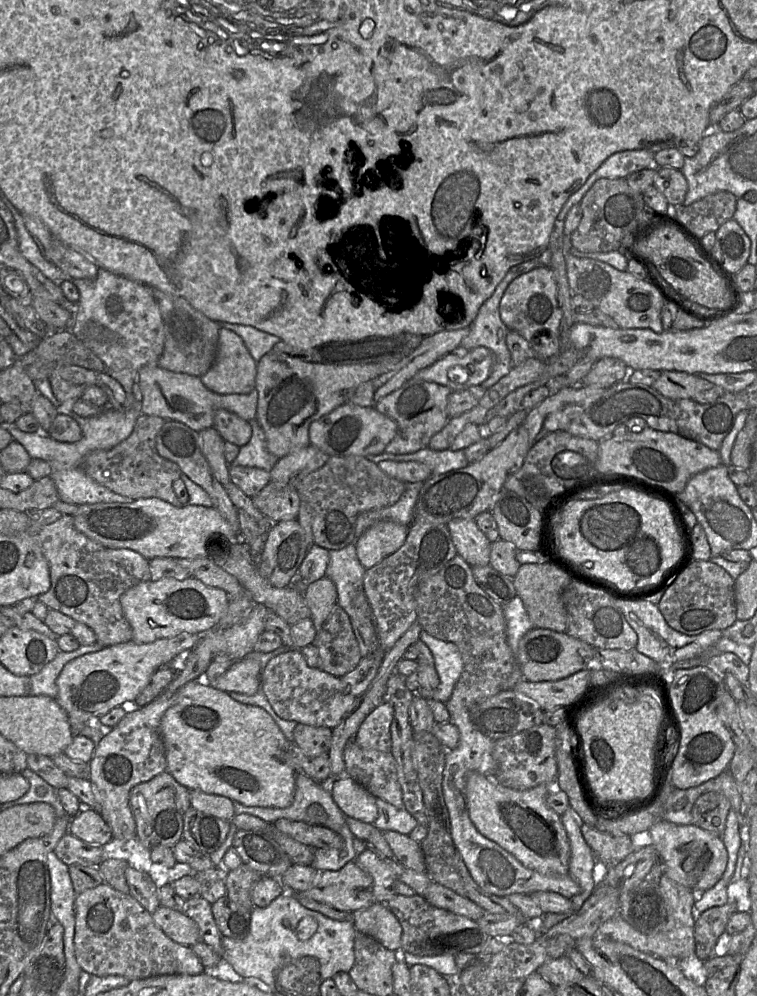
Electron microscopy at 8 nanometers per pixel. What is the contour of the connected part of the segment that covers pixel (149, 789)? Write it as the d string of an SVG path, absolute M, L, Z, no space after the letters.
M165 771L136 785L130 792L129 806L136 822L136 837L147 848L158 845L174 847L182 840L183 819L191 807L191 792Z

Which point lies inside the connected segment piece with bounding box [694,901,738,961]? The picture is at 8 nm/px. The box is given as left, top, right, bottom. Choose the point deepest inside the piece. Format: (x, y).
(709, 925)

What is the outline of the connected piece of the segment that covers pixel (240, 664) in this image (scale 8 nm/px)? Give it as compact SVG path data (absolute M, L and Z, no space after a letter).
M281 647L266 654L252 652L244 658L234 661L216 682L209 685L227 693L236 692L248 696L254 695L260 687L261 672L268 660L285 651L285 649L285 647Z

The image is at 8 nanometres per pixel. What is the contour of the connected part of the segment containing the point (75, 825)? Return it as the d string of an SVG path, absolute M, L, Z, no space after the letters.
M82 808L71 818L69 833L84 842L102 847L113 838L111 828L102 816L91 808Z

